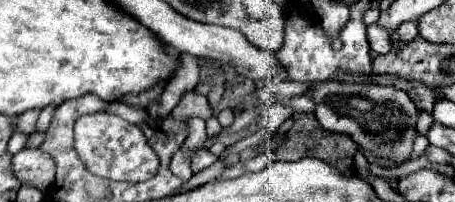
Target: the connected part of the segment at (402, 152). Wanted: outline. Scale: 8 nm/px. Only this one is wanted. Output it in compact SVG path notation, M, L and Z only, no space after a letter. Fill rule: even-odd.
M325 80L321 84L313 84L307 94L317 104L315 116L319 124L329 132L349 134L361 148L387 162L403 162L409 158L415 140L417 106L403 90L395 86L379 86L373 82ZM363 100L371 100L373 110L363 110Z

